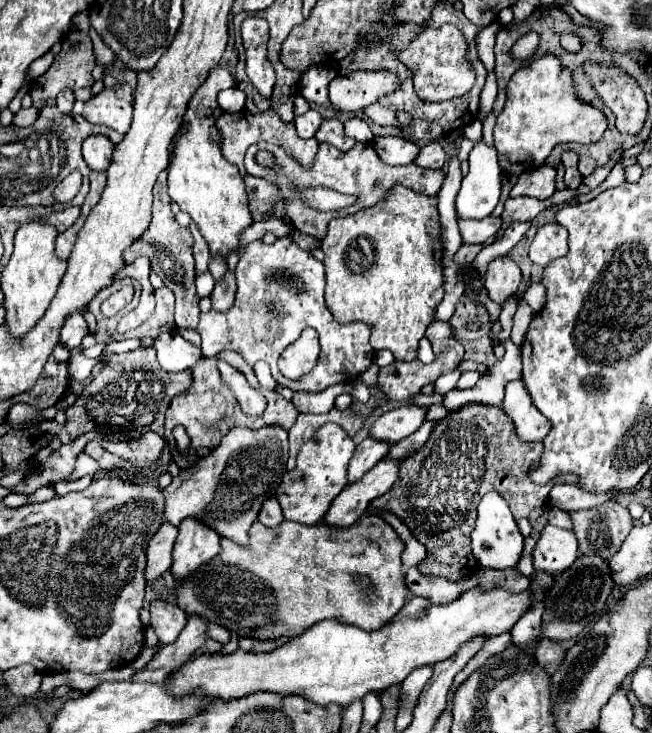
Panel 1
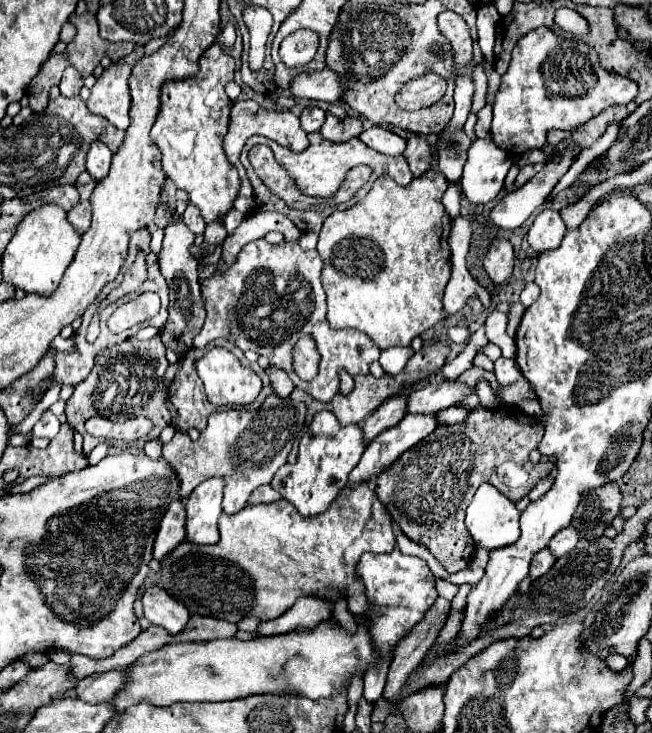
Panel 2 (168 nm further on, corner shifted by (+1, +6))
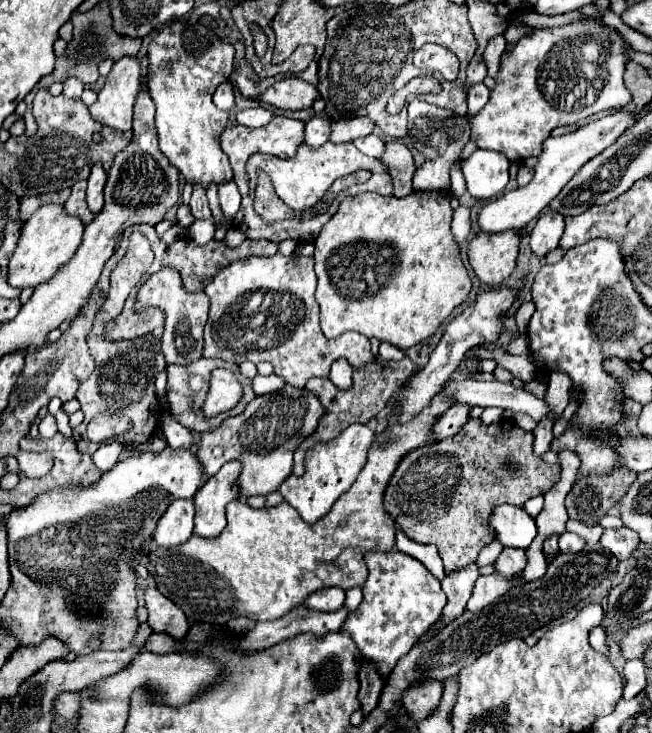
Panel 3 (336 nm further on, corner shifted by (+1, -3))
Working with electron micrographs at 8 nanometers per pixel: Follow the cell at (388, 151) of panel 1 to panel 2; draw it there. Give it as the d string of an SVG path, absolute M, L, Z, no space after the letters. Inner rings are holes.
M371 127L371 129L365 129L359 139L369 145L371 149L383 153L383 155L401 155L407 147L405 139L399 137L397 133L385 129L385 127Z

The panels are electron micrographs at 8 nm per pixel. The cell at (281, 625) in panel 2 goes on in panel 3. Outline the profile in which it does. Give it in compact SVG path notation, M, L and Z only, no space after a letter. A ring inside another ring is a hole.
M339 588L319 590L311 594L301 606L311 608L315 612L337 612L339 608L343 608L343 598L345 598L345 592Z

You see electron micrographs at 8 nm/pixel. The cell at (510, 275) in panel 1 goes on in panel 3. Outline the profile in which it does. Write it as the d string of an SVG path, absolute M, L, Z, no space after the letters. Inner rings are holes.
M513 230L503 234L479 234L469 244L469 264L477 278L499 288L513 272L519 250L519 236Z

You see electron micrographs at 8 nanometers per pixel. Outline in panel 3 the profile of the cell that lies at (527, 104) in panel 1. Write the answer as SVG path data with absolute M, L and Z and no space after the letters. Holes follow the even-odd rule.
M573 22L559 28L535 28L535 34L527 34L527 38L521 38L511 52L503 52L501 70L495 78L491 98L485 108L471 118L471 138L479 148L501 152L511 162L519 162L529 156L539 156L545 138L557 126L577 124L579 120L603 110L623 110L631 102L631 90L623 82L627 64L623 46L625 42L615 30L599 24Z

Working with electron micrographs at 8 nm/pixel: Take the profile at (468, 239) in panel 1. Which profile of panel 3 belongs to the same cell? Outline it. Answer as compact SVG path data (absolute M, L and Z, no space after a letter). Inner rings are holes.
M615 112L609 116L603 116L601 120L595 120L571 134L557 136L557 138L547 138L543 142L543 154L539 156L539 164L535 166L535 176L533 180L517 190L505 192L503 196L491 200L479 214L479 226L483 232L505 232L505 230L515 230L519 232L525 228L531 220L535 220L547 206L549 202L563 190L563 186L579 172L579 168L589 162L593 156L603 152L615 138L627 128L635 124L635 114L625 114L625 112Z

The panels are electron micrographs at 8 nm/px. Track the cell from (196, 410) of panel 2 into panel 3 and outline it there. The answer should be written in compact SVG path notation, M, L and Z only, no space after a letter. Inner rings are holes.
M200 358L199 360L192 362L187 366L168 364L166 367L167 372L167 394L169 394L169 408L171 408L171 414L173 418L183 424L185 428L191 428L199 434L207 432L207 430L213 430L215 426L219 426L227 416L235 416L241 414L247 404L256 397L253 391L252 381L244 377L240 371L239 366L222 359L212 358ZM216 368L225 368L235 374L237 380L243 386L243 398L235 408L219 414L219 416L213 416L213 418L207 418L203 414L203 402L205 402L205 396L207 396L207 388L209 388L209 378L211 372Z

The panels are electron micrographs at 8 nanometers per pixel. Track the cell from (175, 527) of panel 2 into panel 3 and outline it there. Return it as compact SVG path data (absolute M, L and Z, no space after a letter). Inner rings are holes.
M175 500L159 520L153 534L155 544L169 548L187 542L193 534L193 514L193 500Z

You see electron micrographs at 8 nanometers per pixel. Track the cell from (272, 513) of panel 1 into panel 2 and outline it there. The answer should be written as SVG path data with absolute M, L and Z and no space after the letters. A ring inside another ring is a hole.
M263 485L263 487L259 487L257 491L251 493L249 503L271 503L271 501L275 501L275 499L281 499L279 493L277 493L271 485Z

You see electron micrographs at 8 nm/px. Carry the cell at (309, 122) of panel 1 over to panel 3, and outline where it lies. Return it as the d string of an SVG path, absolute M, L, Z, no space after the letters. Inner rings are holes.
M313 116L309 122L305 122L305 142L309 146L323 146L329 140L331 128L329 120L321 116Z

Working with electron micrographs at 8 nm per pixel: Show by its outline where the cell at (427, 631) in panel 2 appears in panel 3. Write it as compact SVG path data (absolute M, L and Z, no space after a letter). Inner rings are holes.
M471 564L471 566L467 566L467 570L459 570L459 574L451 574L441 580L443 592L447 594L447 604L445 604L439 620L431 626L431 628L435 628L435 634L441 632L451 620L455 620L465 610L465 604L471 596L471 584L475 584L477 578L479 578L479 570L475 564Z

